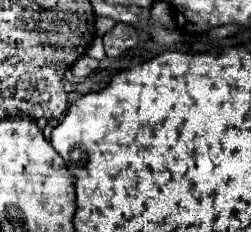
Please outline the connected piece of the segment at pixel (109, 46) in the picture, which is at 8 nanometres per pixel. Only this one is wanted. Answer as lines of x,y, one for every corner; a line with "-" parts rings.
118,22
103,36
105,54
109,58
117,58
138,43
138,34
132,26

